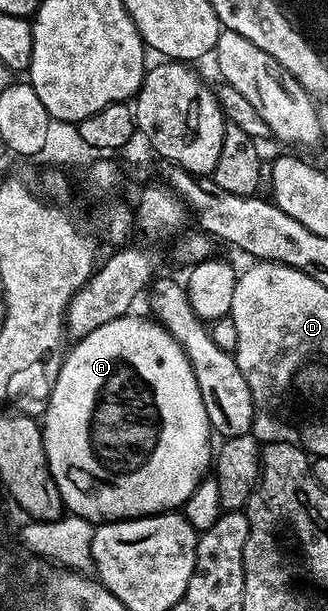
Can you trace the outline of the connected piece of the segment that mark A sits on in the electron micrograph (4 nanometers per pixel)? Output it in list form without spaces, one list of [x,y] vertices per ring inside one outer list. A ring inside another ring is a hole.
[[[128,312],[122,317],[109,320],[84,338],[74,343],[75,347],[66,351],[63,366],[51,389],[50,398],[46,399],[47,415],[41,418],[43,431],[43,447],[49,460],[49,468],[53,472],[53,480],[63,497],[64,507],[72,515],[92,520],[122,520],[124,518],[146,518],[149,514],[162,514],[182,507],[184,502],[195,491],[197,484],[203,480],[209,461],[213,456],[211,438],[213,431],[211,421],[205,412],[205,400],[201,400],[201,388],[197,388],[197,376],[193,374],[191,362],[187,359],[187,352],[168,330],[150,317],[138,318],[135,312]]]

